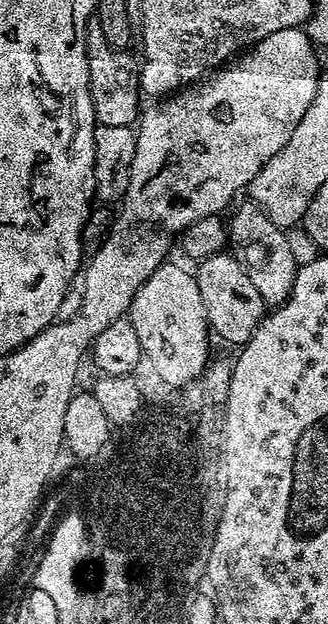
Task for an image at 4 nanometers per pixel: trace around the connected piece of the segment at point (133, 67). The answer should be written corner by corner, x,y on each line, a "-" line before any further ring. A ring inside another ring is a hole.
91,18
85,24
85,53
97,123
103,126
136,125
143,111
143,93
139,64
135,56
133,61
132,51
111,47
107,38
103,38
103,30
99,30
97,19

